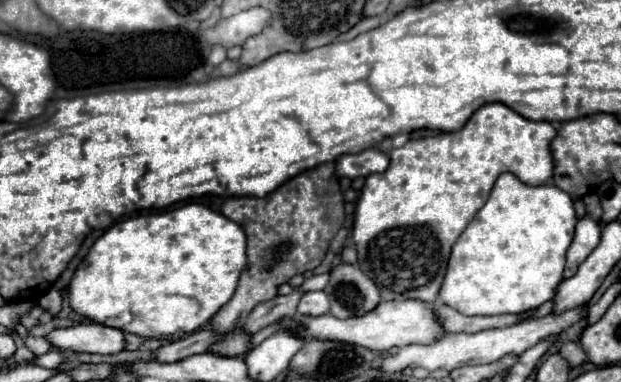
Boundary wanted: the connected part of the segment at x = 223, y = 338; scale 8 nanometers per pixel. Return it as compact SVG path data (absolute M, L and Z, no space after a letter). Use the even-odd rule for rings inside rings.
M335 161L299 173L263 199L227 197L221 205L221 213L239 223L247 233L249 263L239 279L233 299L209 321L209 331L219 335L209 351L215 355L247 355L253 349L251 335L245 331L247 315L259 303L275 299L281 283L287 283L297 273L315 269L343 225L343 193L339 189Z

